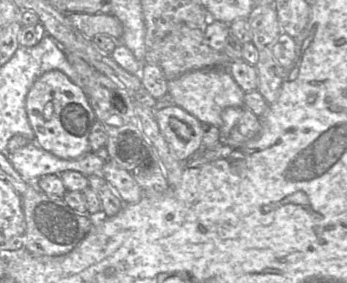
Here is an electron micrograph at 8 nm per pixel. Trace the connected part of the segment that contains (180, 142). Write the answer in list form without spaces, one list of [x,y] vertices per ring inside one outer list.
[[[167,106],[155,111],[160,132],[180,161],[187,160],[203,147],[202,123],[182,107]]]

